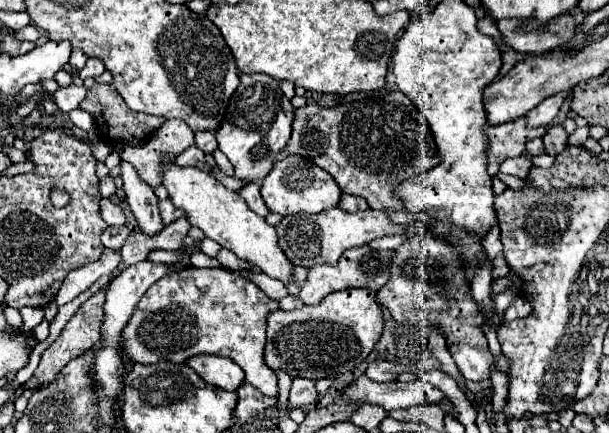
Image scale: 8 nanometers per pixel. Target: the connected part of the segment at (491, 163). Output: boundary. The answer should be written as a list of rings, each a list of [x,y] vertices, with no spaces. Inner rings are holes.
[[[523,118],[511,120],[507,124],[499,124],[499,126],[489,126],[485,134],[489,140],[489,146],[487,146],[489,174],[495,176],[503,160],[519,156],[527,140],[533,140],[543,134],[545,134],[545,128],[527,128],[523,124]]]

